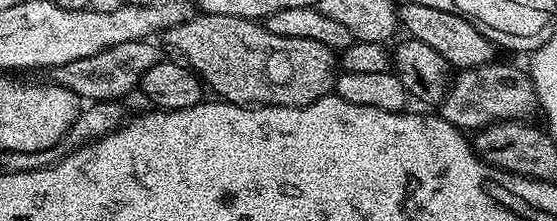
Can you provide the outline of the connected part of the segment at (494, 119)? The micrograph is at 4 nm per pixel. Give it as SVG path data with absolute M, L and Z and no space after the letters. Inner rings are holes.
M501 60L476 68L458 70L440 103L442 119L463 132L481 132L487 126L499 122L520 122L529 119L529 114L537 110L538 97L529 73L525 69L517 70L514 66L505 66Z

